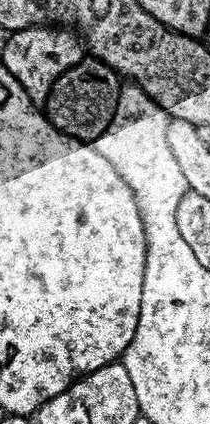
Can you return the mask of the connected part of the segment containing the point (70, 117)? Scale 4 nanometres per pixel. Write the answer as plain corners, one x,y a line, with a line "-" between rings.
84,59
56,79
44,102
44,112
61,133
93,143
100,135
104,135
104,131
108,131
121,90
119,75
111,65
105,65
97,59

